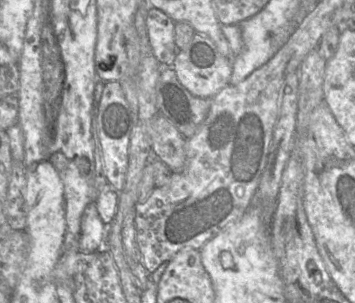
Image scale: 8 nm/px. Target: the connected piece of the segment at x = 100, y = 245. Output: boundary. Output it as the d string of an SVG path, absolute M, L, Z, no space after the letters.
M94 202L89 203L81 218L79 249L84 253L106 249L106 227L103 223Z

